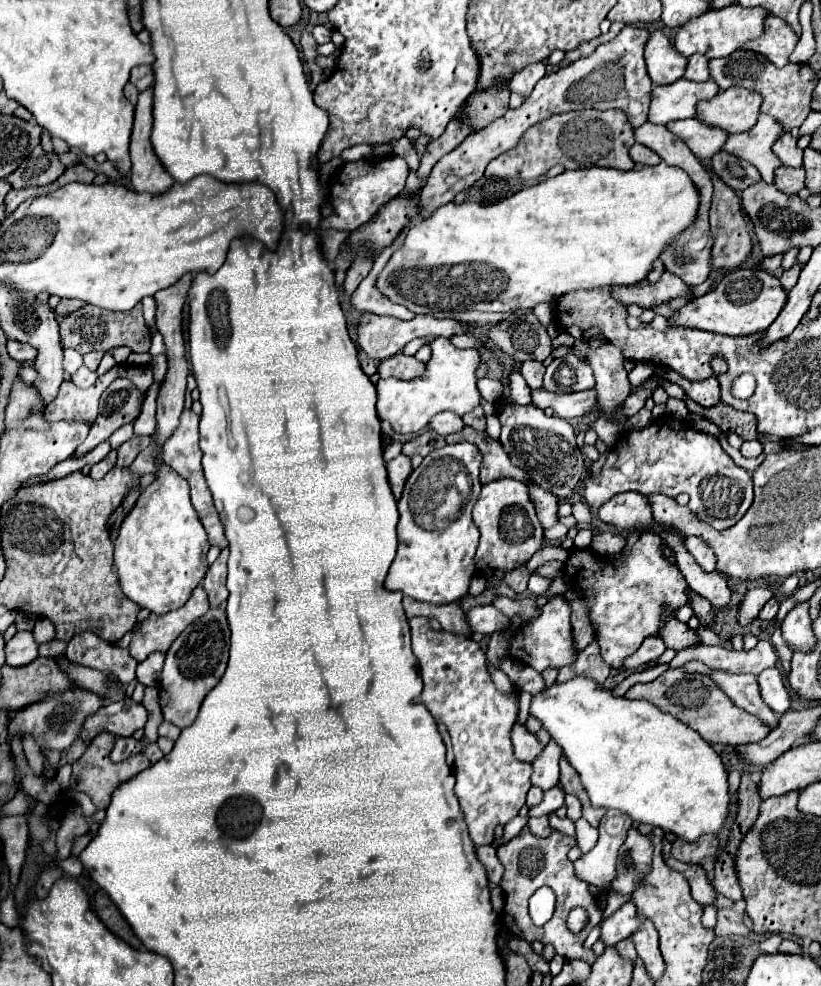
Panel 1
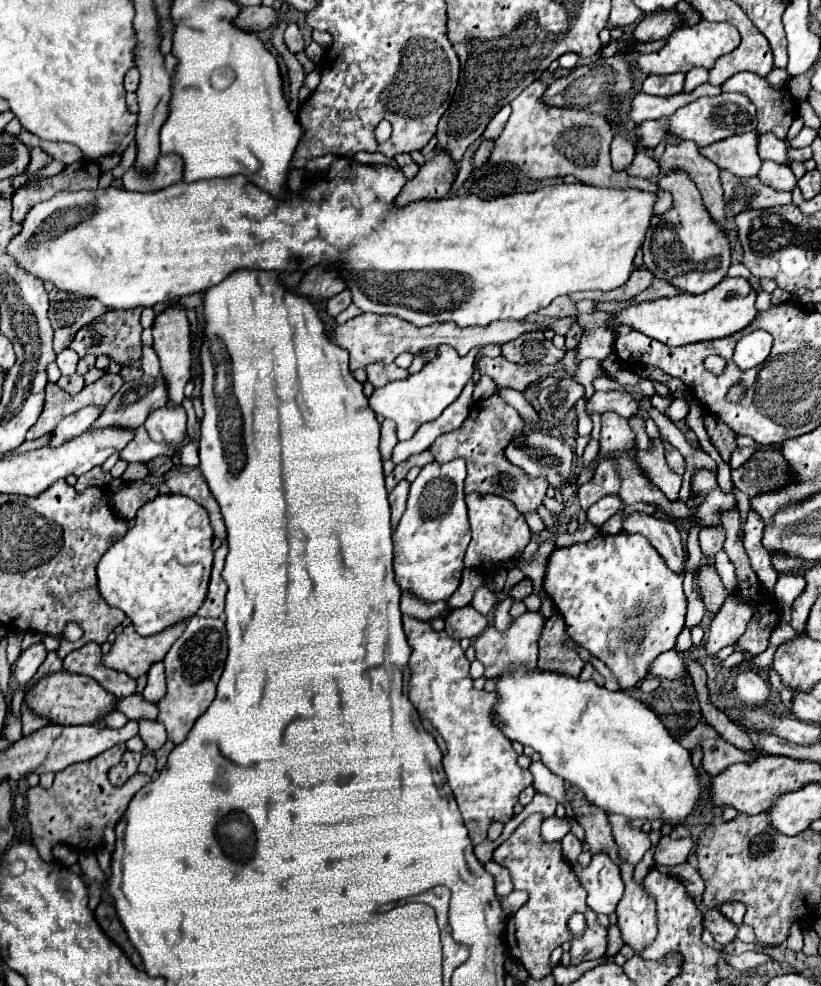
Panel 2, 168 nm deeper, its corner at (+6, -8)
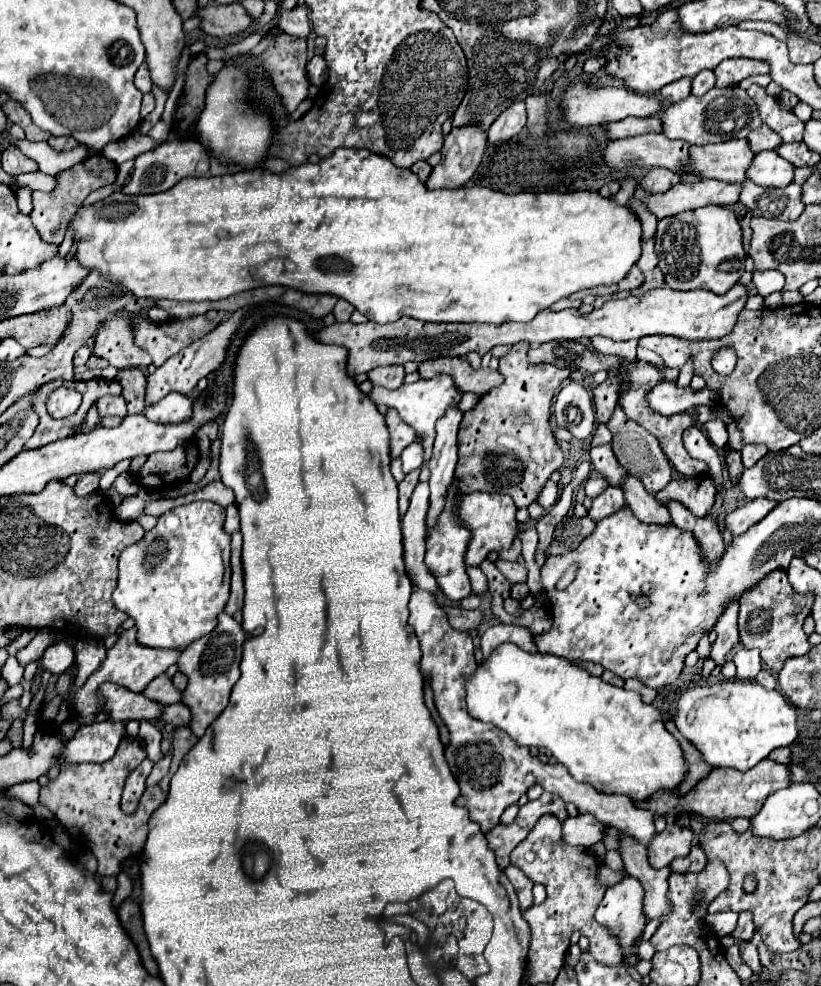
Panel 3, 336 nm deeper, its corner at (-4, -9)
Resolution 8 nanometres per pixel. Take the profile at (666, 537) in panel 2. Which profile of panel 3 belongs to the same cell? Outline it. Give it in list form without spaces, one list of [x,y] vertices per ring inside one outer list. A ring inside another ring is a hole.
[[[626,475],[624,483],[622,483],[622,491],[624,491],[626,505],[634,511],[634,515],[640,521],[660,523],[660,525],[670,525],[672,523],[670,515],[666,513],[666,507],[660,501],[656,501],[656,497],[652,493],[648,493],[636,477]]]

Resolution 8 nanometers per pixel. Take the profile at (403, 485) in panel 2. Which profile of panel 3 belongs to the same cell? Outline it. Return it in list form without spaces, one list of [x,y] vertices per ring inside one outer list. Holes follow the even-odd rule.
[[[420,483],[410,499],[408,513],[402,517],[402,543],[406,569],[418,589],[436,593],[438,585],[434,575],[424,563],[426,553],[426,509],[428,509],[428,483]]]

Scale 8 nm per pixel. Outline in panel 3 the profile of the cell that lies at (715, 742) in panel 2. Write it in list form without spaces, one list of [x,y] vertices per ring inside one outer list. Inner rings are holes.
[[[666,721],[666,729],[678,739],[680,747],[682,747],[682,753],[684,753],[684,759],[688,763],[688,769],[686,769],[686,777],[680,781],[680,785],[676,787],[678,793],[688,793],[706,773],[710,773],[710,767],[702,761],[702,755],[698,751],[694,751],[694,747],[688,745],[688,741],[676,731],[676,725],[672,721]]]

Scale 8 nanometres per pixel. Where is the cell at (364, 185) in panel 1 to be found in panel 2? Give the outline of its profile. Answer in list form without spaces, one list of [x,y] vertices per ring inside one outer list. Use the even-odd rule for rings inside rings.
[[[336,158],[334,164],[330,166],[330,170],[328,170],[324,176],[320,176],[312,186],[306,188],[306,192],[302,194],[302,198],[296,198],[296,196],[286,196],[284,200],[270,198],[264,190],[256,188],[256,184],[252,184],[248,178],[242,178],[242,176],[220,178],[220,180],[200,180],[200,182],[190,182],[190,184],[186,184],[186,182],[176,182],[176,184],[172,184],[172,186],[168,186],[168,188],[164,188],[164,190],[156,190],[156,192],[130,192],[130,190],[114,188],[114,186],[110,186],[110,188],[106,188],[106,190],[94,190],[94,192],[90,192],[90,196],[88,196],[88,192],[84,192],[84,190],[78,190],[78,192],[58,192],[54,198],[50,198],[50,200],[46,200],[46,202],[40,202],[40,204],[36,204],[36,208],[32,206],[32,208],[28,210],[24,222],[20,224],[20,232],[10,240],[10,244],[8,244],[6,250],[8,250],[8,254],[14,258],[14,262],[18,264],[18,268],[22,268],[24,272],[36,276],[36,278],[42,280],[42,282],[52,282],[54,288],[58,288],[58,290],[62,290],[62,292],[72,292],[72,294],[82,296],[82,298],[94,298],[94,300],[100,300],[100,302],[102,302],[106,308],[110,308],[110,310],[146,308],[146,306],[156,306],[156,304],[168,302],[170,298],[174,300],[174,298],[180,298],[180,296],[186,296],[186,294],[202,292],[202,290],[206,290],[206,288],[218,284],[220,280],[224,280],[224,276],[228,276],[232,270],[240,270],[240,268],[282,270],[282,272],[286,272],[286,270],[310,270],[312,266],[322,264],[322,262],[330,262],[330,264],[332,264],[332,262],[344,262],[344,264],[340,264],[340,270],[344,272],[344,278],[346,278],[346,282],[348,282],[348,288],[352,290],[352,300],[354,300],[354,304],[356,304],[360,310],[364,310],[364,312],[372,312],[372,314],[392,314],[392,316],[398,316],[398,318],[402,318],[402,320],[406,320],[406,322],[410,322],[410,324],[414,324],[414,326],[420,326],[420,324],[434,324],[434,322],[420,322],[420,320],[442,320],[442,322],[450,320],[450,322],[456,322],[456,320],[452,318],[452,314],[460,312],[460,314],[464,314],[464,318],[466,318],[466,322],[460,324],[460,326],[486,326],[486,324],[490,324],[490,322],[494,322],[494,320],[522,320],[522,318],[528,316],[530,312],[536,312],[536,310],[548,306],[554,298],[564,296],[564,294],[572,294],[572,292],[578,292],[578,290],[606,290],[606,292],[608,292],[608,290],[614,290],[614,288],[624,286],[624,284],[628,282],[632,270],[634,270],[634,258],[636,258],[638,250],[640,250],[642,244],[644,244],[644,238],[646,238],[646,232],[648,232],[650,220],[654,218],[654,204],[656,204],[656,200],[658,200],[658,194],[656,194],[656,192],[644,192],[644,190],[638,190],[638,188],[624,188],[624,190],[620,190],[620,188],[606,188],[606,186],[592,186],[592,184],[576,182],[576,184],[548,186],[548,188],[542,188],[542,190],[536,190],[536,192],[508,194],[508,196],[500,196],[500,198],[494,198],[494,200],[482,200],[482,198],[478,198],[478,196],[474,196],[474,194],[468,194],[468,196],[450,196],[450,198],[442,198],[442,200],[420,200],[417,202],[417,205],[411,206],[411,214],[398,214],[399,208],[394,207],[393,203],[394,198],[398,196],[398,192],[402,190],[404,184],[406,184],[404,174],[398,172],[398,170],[394,170],[394,168],[390,168],[390,166],[364,166],[364,164],[360,164],[360,162],[352,160],[352,158]]]

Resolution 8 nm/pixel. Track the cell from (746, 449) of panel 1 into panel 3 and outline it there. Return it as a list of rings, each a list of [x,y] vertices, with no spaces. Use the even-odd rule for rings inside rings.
[[[744,445],[742,447],[742,461],[744,461],[744,467],[754,467],[766,453],[766,445]]]

